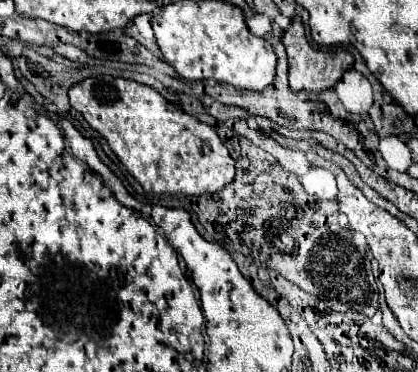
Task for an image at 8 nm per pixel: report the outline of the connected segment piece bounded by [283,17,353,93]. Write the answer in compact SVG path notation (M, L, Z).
M293 17L289 29L283 33L283 43L287 49L287 59L289 59L289 85L293 91L309 91L309 93L323 93L343 77L347 69L353 67L353 55L349 51L321 51L309 43L305 37L303 21L301 17Z

